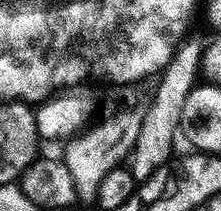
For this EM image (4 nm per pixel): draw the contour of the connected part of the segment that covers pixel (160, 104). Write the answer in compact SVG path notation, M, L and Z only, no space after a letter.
M186 40L178 46L172 59L162 69L155 95L149 107L142 112L141 131L129 157L129 170L136 182L145 181L159 166L168 164L172 158L173 141L180 128L183 103L198 82L203 53L202 42Z

